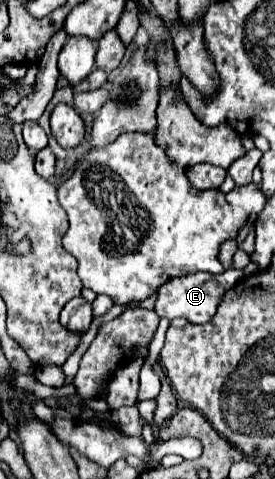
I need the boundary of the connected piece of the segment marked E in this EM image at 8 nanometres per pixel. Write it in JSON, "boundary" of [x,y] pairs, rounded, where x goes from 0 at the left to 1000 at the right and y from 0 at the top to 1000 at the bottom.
{"boundary":[[[822,562],[815,570],[793,570],[793,574],[698,570],[698,574],[618,582],[582,599],[560,645],[582,662],[611,662],[611,666],[676,662],[691,674],[749,674],[778,662],[793,645],[793,628],[807,624],[807,612],[822,612],[822,603],[844,603],[865,587],[880,587],[880,578],[887,578],[887,562]]]}

